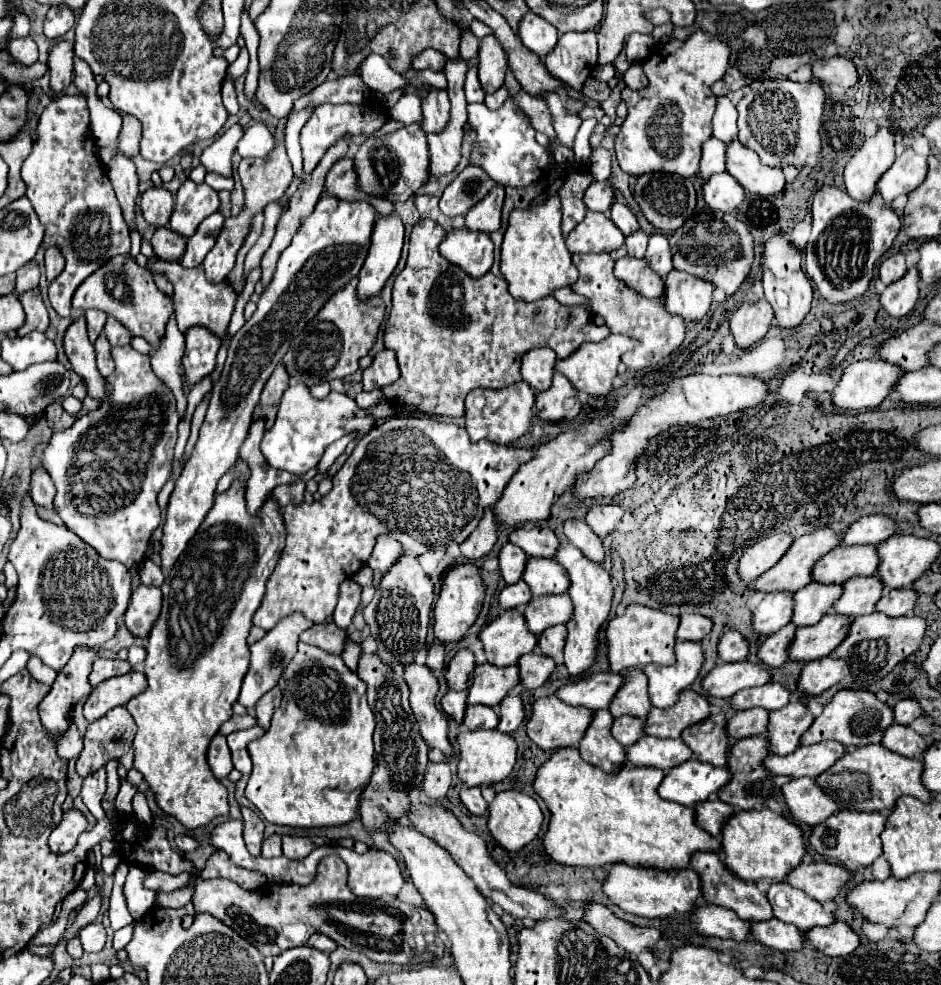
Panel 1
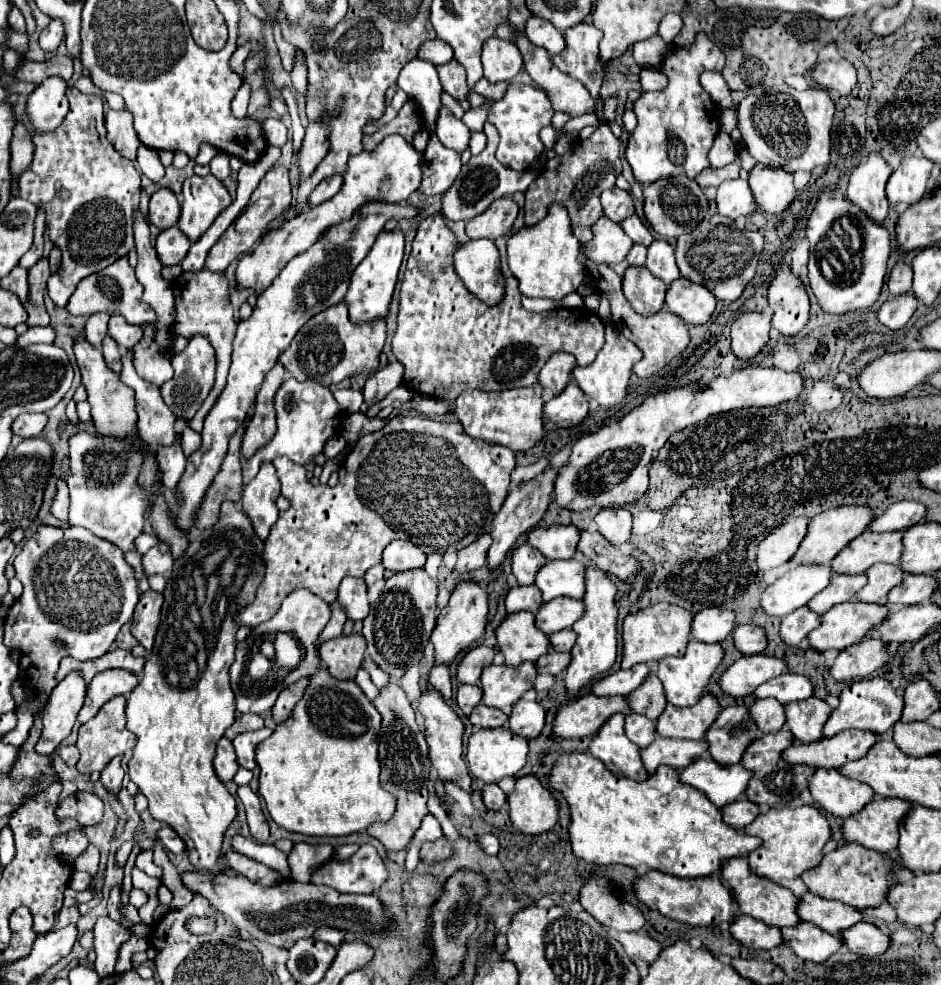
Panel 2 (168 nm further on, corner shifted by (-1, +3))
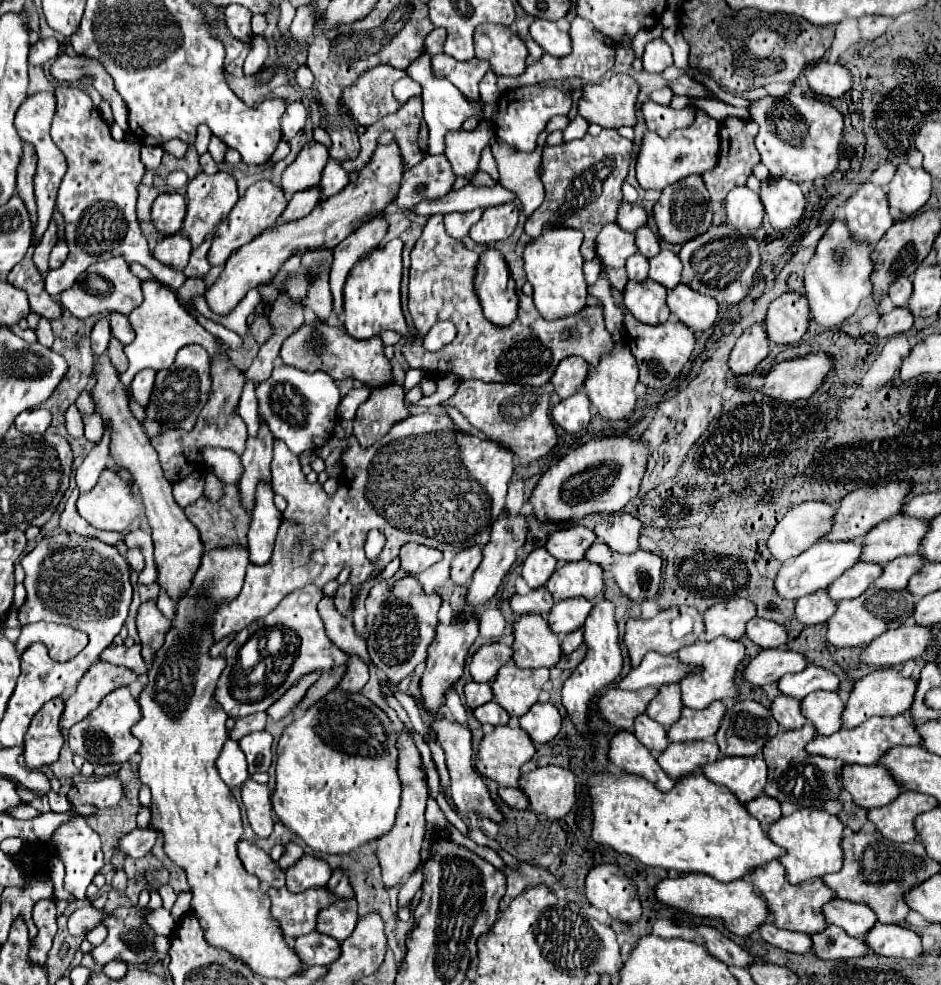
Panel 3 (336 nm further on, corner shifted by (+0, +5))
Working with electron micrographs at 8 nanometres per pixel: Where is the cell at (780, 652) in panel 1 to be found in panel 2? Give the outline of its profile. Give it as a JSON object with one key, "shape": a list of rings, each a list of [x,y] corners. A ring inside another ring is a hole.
{"shape":[[[799,607],[795,613],[783,617],[779,635],[781,635],[785,645],[795,647],[795,645],[799,645],[807,637],[807,633],[811,629],[815,629],[819,625],[819,621],[821,621],[819,615],[811,613],[807,607]]]}

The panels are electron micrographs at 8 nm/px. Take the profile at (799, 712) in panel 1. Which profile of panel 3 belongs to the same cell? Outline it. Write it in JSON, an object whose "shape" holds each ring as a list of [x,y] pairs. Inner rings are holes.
{"shape":[[[814,691],[802,699],[802,713],[816,725],[818,735],[832,735],[842,727],[844,701],[832,691]]]}

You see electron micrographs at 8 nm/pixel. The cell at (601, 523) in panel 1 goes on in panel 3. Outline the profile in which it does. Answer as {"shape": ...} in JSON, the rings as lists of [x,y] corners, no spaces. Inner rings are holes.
{"shape":[[[626,513],[612,515],[606,523],[598,525],[594,533],[600,541],[604,541],[610,549],[618,553],[634,553],[638,549],[638,537],[640,537],[642,523]]]}

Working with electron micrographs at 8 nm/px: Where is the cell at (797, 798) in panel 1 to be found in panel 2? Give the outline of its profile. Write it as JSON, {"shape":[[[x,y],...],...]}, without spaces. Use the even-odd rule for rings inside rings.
{"shape":[[[815,769],[807,783],[813,801],[837,817],[849,817],[851,813],[857,813],[873,797],[873,789],[869,785],[851,781],[837,769]]]}

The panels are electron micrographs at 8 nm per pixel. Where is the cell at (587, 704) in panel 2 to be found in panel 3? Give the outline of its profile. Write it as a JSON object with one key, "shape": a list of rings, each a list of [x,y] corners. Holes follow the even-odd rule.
{"shape":[[[610,687],[608,693],[598,701],[598,707],[610,725],[620,729],[632,729],[634,719],[646,711],[648,703],[656,695],[658,695],[656,687],[646,687],[638,691],[624,691]]]}

